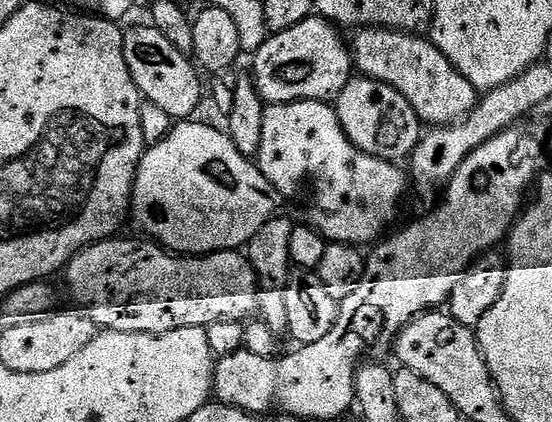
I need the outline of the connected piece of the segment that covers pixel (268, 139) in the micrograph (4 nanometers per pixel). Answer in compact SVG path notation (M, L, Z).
M312 98L265 105L258 165L266 180L270 180L270 184L274 184L274 188L282 196L294 193L309 178L312 181L311 225L329 243L341 242L357 248L363 247L363 242L377 241L376 236L410 184L405 167L404 170L400 167L403 165L370 156L348 139L336 115L335 105L316 102Z

